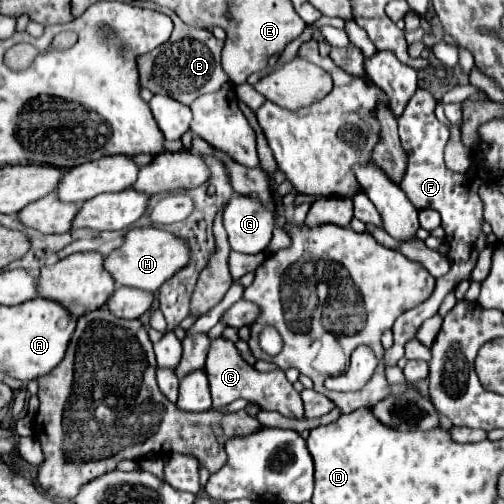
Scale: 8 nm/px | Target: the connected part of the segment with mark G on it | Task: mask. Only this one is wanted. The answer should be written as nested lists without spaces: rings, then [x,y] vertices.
[[[237,194],[229,200],[223,212],[223,224],[229,234],[231,250],[243,252],[243,254],[257,254],[257,252],[265,252],[271,240],[271,232],[275,228],[275,218],[273,218],[273,212],[269,212],[269,208],[261,204],[261,200],[253,200],[253,196]]]

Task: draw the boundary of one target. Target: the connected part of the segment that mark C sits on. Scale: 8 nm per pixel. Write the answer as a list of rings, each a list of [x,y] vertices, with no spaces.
[[[223,336],[213,340],[209,354],[207,354],[205,370],[207,370],[207,376],[209,376],[213,408],[221,408],[221,406],[231,404],[237,398],[245,398],[247,402],[257,404],[263,410],[275,410],[275,412],[279,412],[287,418],[301,418],[303,416],[301,394],[289,384],[289,380],[285,378],[285,372],[281,372],[281,370],[277,370],[277,372],[257,372],[255,366],[247,364],[241,358],[235,344],[231,340],[225,340]]]

